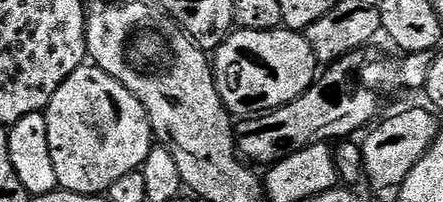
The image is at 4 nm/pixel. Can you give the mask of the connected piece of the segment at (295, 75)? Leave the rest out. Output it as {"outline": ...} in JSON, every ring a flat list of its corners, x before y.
{"outline":[[285,26,272,30,231,31,213,53,214,81,222,105,234,118,249,118,255,114,279,108,304,94,314,84,320,72,318,60,312,54,305,35,291,32]]}

